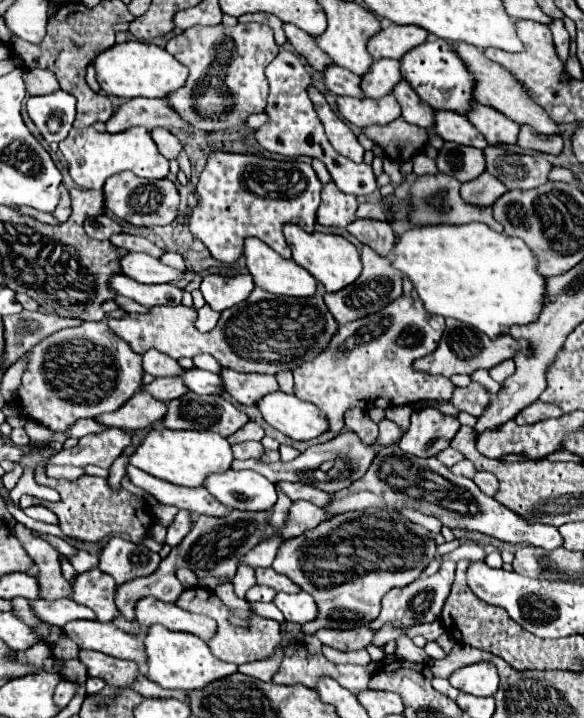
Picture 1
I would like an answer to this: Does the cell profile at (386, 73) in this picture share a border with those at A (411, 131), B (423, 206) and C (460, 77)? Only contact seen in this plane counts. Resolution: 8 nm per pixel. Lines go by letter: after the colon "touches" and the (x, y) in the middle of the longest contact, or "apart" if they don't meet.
A: apart
B: apart
C: touches (400, 70)

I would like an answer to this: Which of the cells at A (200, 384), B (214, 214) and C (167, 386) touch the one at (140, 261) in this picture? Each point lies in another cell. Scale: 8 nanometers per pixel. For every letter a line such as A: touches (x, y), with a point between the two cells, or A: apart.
A: apart
B: apart
C: apart

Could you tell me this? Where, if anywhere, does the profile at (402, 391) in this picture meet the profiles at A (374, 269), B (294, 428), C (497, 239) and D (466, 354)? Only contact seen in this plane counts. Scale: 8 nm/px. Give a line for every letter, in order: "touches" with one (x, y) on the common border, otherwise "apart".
A: touches (372, 313)
B: touches (316, 406)
C: touches (427, 312)
D: touches (426, 372)

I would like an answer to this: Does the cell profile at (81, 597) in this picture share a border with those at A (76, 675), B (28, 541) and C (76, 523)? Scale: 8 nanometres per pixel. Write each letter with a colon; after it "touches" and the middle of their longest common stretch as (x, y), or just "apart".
A: apart
B: touches (70, 589)
C: apart

